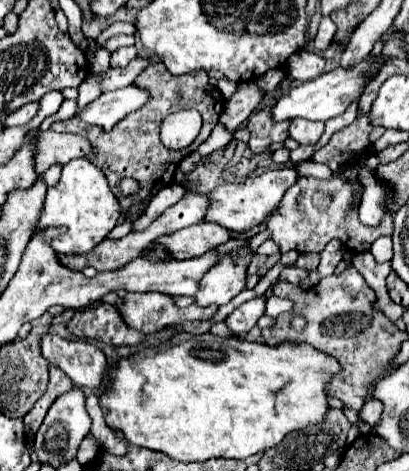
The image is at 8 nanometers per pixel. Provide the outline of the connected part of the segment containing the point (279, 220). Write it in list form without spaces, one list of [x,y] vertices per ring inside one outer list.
[[[332,176],[330,180],[316,180],[316,178],[300,178],[288,192],[286,198],[282,200],[282,210],[278,210],[278,214],[274,214],[274,218],[270,218],[270,222],[266,222],[266,226],[258,226],[258,230],[270,230],[272,232],[272,240],[280,246],[282,252],[288,250],[298,250],[298,252],[322,252],[324,246],[332,240],[338,238],[342,240],[342,244],[350,250],[350,252],[366,252],[372,242],[384,234],[392,234],[392,218],[386,216],[382,220],[382,224],[378,228],[366,228],[360,224],[358,220],[358,212],[350,212],[350,204],[354,200],[358,200],[362,194],[362,188],[350,188],[350,184],[342,182],[342,178]]]

